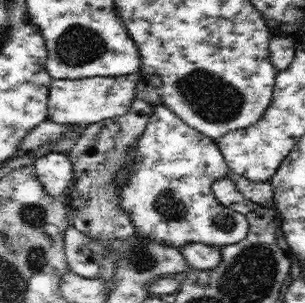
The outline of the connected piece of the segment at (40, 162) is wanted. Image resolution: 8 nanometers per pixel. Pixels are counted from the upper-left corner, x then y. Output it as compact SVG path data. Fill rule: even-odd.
M49 151L34 162L36 178L51 197L63 199L75 179L68 156L67 153Z

